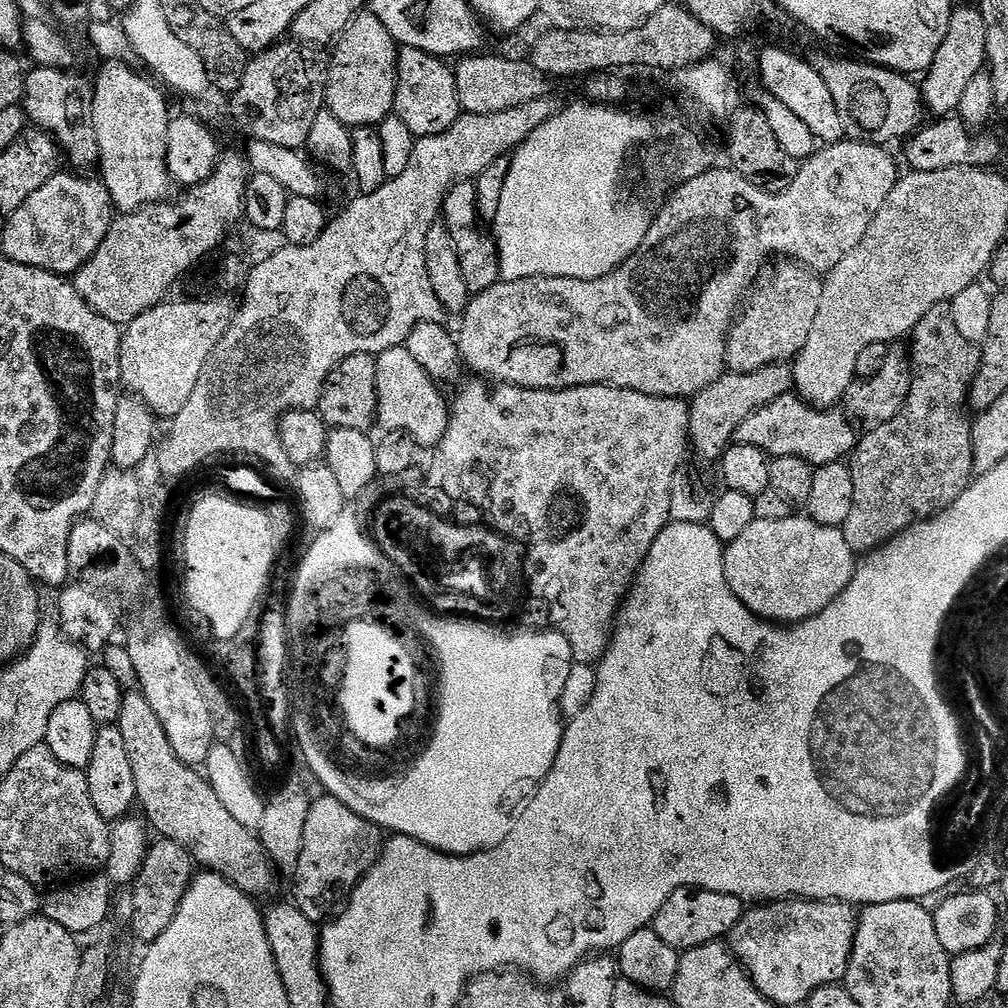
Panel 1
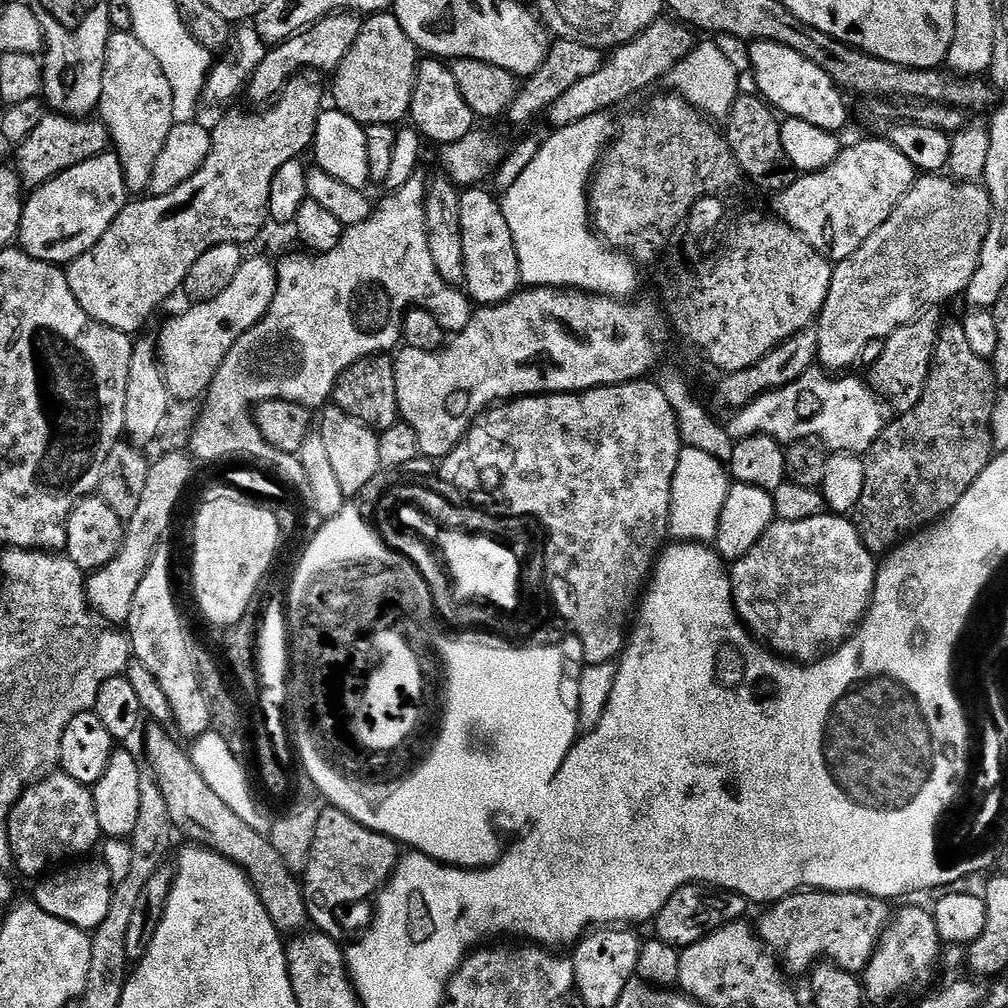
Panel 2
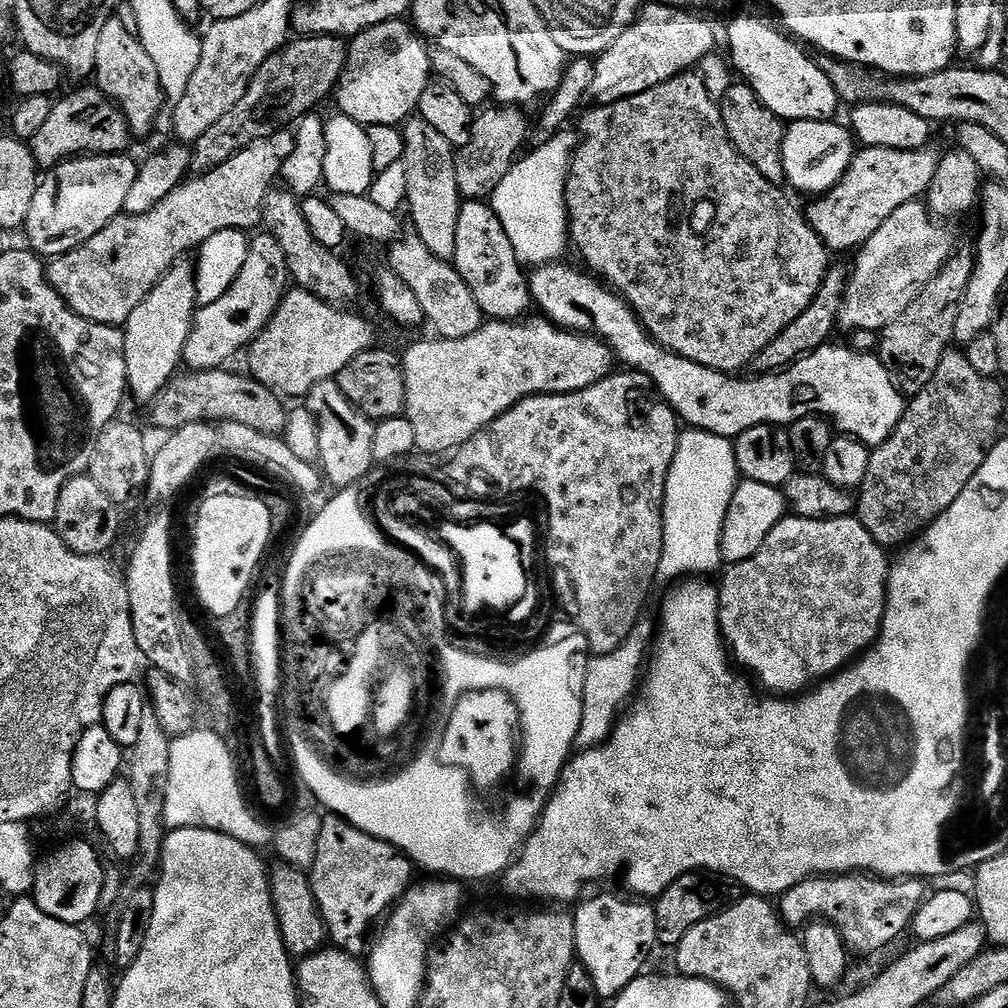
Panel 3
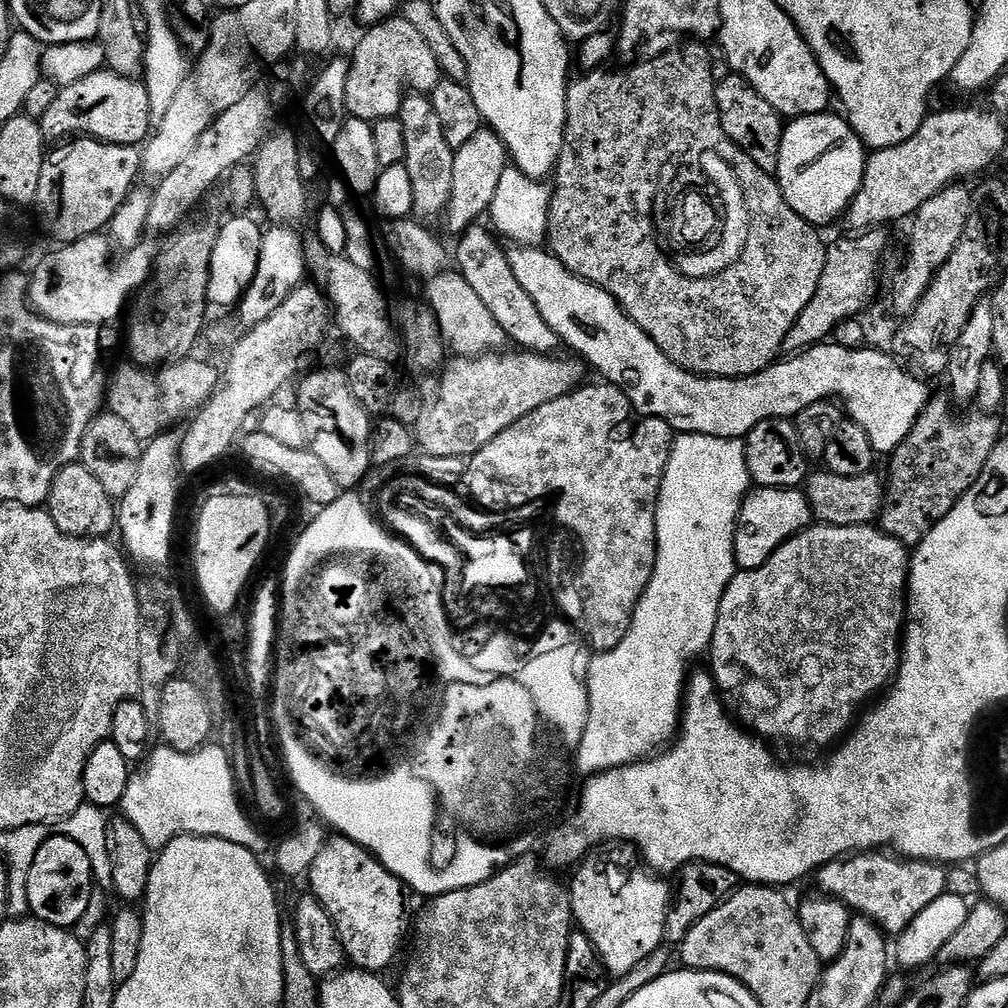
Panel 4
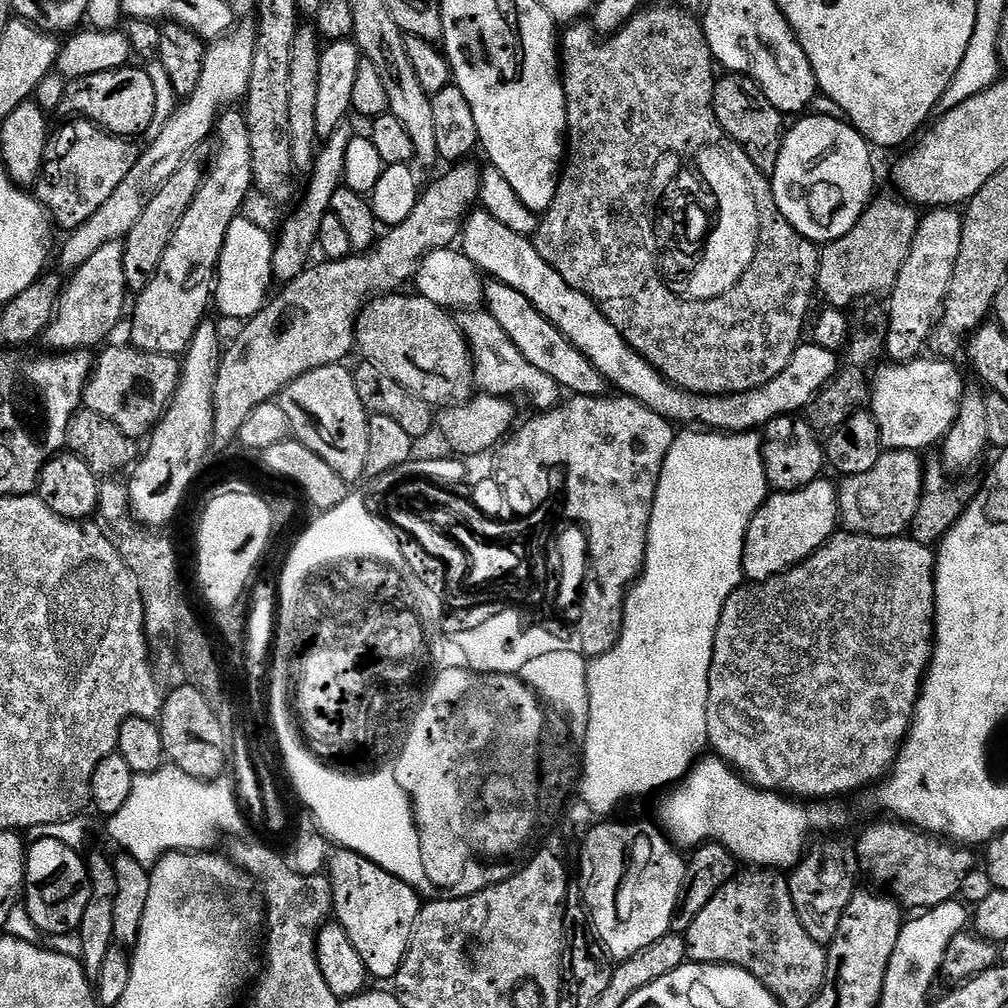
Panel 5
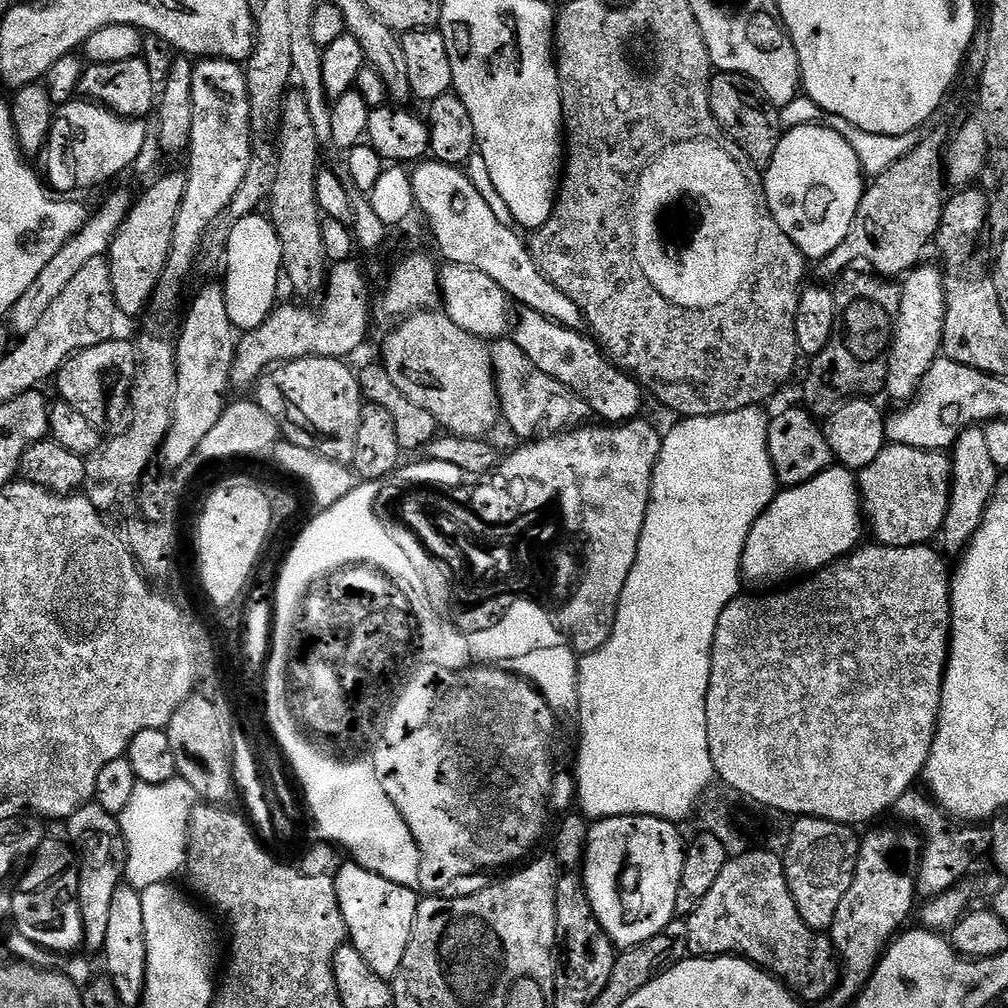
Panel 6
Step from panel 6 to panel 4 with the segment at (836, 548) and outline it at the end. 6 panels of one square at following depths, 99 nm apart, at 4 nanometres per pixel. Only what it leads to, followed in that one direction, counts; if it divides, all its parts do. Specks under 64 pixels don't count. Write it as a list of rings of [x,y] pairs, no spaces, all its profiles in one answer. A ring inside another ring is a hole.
[[[756,488],[749,491],[736,520],[734,554],[737,569],[749,572],[762,566],[778,546],[809,527],[813,520],[810,502],[800,488]]]

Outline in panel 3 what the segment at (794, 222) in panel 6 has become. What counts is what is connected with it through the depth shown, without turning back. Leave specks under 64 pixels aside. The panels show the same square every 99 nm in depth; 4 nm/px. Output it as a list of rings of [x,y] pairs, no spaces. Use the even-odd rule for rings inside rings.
[[[793,120],[787,125],[782,146],[784,179],[800,192],[823,194],[848,173],[854,155],[854,136],[847,127],[830,120]]]

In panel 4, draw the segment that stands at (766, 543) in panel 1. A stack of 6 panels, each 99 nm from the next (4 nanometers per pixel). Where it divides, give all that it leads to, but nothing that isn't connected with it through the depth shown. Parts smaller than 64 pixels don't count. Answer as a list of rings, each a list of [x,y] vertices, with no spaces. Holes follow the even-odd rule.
[[[816,522],[778,546],[762,566],[749,572],[737,571],[730,586],[726,586],[722,594],[722,602],[718,606],[718,618],[714,626],[710,649],[710,657],[712,656],[710,671],[716,679],[717,688],[727,697],[730,704],[730,699],[732,699],[731,707],[739,723],[747,731],[768,742],[789,740],[800,748],[831,749],[853,727],[854,721],[861,715],[865,705],[873,698],[879,697],[896,679],[896,671],[900,669],[902,633],[906,623],[909,563],[909,545],[903,544],[901,540],[896,540],[892,536],[887,536],[886,533],[880,531],[879,527],[867,524],[834,526]]]

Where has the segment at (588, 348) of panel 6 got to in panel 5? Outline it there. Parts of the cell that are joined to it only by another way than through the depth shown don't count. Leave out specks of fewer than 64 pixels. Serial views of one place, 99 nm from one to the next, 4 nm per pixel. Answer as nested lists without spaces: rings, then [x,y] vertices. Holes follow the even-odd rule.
[[[489,279],[484,285],[483,307],[506,330],[506,338],[522,350],[526,362],[530,366],[538,366],[542,374],[554,378],[561,389],[578,396],[602,396],[606,392],[604,376],[586,358],[586,354],[578,351],[556,327],[541,314],[526,298],[526,294],[518,294],[514,286],[506,286],[501,280]]]

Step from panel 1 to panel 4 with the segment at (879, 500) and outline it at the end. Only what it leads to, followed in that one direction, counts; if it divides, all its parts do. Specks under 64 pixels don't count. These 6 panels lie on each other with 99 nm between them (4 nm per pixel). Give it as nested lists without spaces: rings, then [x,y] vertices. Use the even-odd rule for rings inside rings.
[[[933,395],[914,422],[910,434],[890,454],[886,499],[880,509],[881,532],[915,546],[974,486],[990,454],[1002,439],[1000,416],[976,410],[973,416],[956,416],[947,395]]]

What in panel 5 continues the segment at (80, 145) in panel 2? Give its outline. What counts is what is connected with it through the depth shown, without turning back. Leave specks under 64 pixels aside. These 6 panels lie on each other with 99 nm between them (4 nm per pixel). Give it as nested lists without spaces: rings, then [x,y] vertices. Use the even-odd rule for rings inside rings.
[[[125,66],[118,70],[106,70],[102,74],[69,80],[59,115],[89,120],[104,131],[121,138],[137,138],[136,136],[142,135],[148,127],[156,124],[156,95],[154,82],[148,71],[143,67],[132,67]]]

